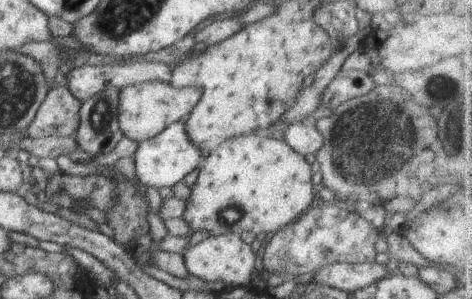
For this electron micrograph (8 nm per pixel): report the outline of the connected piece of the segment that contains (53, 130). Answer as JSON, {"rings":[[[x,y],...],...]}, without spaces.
{"rings":[[[50,87],[32,121],[30,134],[34,139],[48,136],[74,137],[80,126],[81,104],[68,87]]]}

